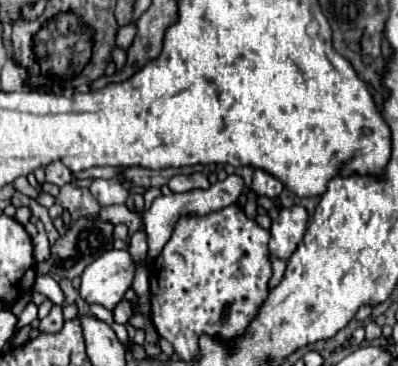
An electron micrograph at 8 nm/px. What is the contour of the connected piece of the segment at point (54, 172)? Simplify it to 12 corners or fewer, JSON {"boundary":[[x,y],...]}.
{"boundary":[[53,161],[45,167],[47,181],[63,187],[73,179],[73,173]]}

